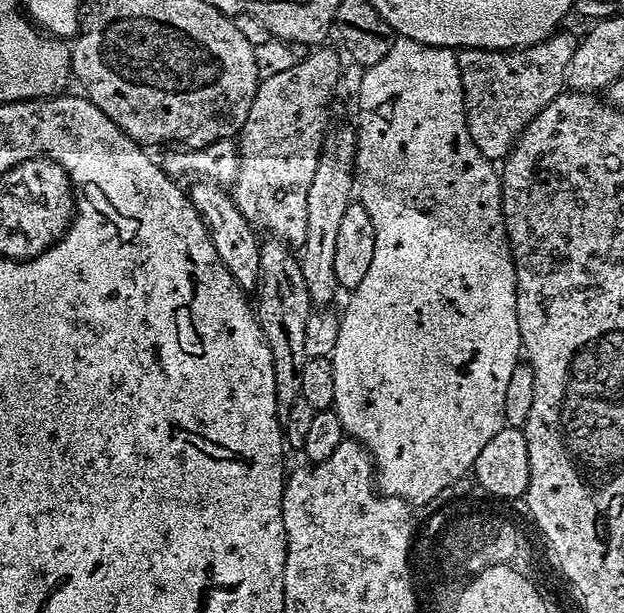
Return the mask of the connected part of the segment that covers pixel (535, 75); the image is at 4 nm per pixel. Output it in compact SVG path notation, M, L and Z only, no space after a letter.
M562 29L526 48L462 49L457 52L465 121L472 141L482 155L493 161L503 160L528 123L563 92L577 42L577 36Z

